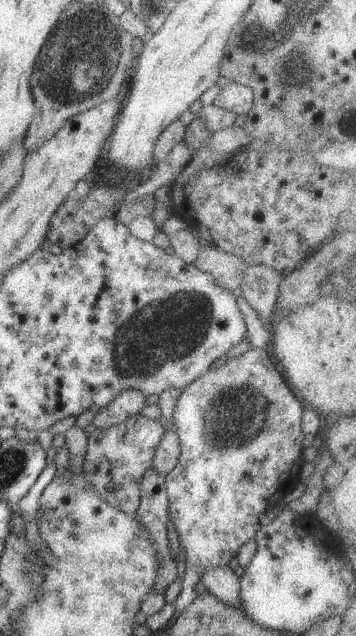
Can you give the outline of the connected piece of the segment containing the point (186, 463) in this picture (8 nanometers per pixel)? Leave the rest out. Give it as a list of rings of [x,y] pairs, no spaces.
[[[253,348],[238,357],[233,359],[229,358],[223,366],[215,370],[208,370],[206,374],[190,383],[183,390],[183,393],[177,400],[175,416],[176,434],[179,438],[181,453],[178,464],[174,467],[174,470],[165,476],[165,487],[169,500],[169,520],[172,521],[172,524],[176,527],[176,532],[178,532],[179,544],[182,549],[181,560],[184,562],[184,566],[181,566],[181,576],[183,579],[181,593],[176,600],[173,601],[176,613],[182,612],[188,605],[191,605],[198,596],[194,587],[201,581],[203,572],[209,568],[223,567],[226,565],[231,566],[230,560],[234,558],[234,554],[240,552],[243,544],[255,538],[260,528],[260,516],[262,516],[263,513],[269,512],[273,506],[280,505],[286,494],[290,493],[299,484],[301,466],[304,462],[302,451],[305,449],[302,445],[305,434],[300,429],[304,408],[305,404],[298,400],[291,392],[291,388],[287,385],[285,377],[282,376],[277,364],[273,362],[270,350],[266,348]]]

